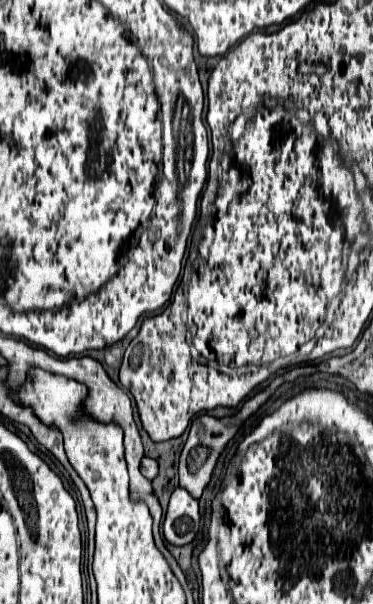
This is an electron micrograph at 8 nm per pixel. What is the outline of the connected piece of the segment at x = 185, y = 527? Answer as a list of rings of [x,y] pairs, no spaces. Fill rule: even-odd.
[[[175,488],[163,520],[163,534],[167,542],[185,546],[193,542],[201,532],[201,510],[199,500],[193,498],[185,488]]]

